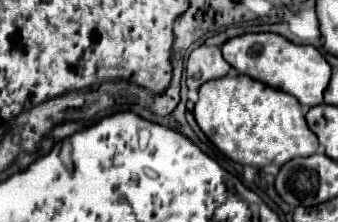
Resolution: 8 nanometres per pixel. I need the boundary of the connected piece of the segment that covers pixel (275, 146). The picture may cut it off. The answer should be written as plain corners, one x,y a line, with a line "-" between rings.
244,74
204,82
194,116
208,140
230,160
240,164
256,168
270,164
282,166
292,158
312,156
318,150
318,138
308,128
300,102
292,94
260,84

